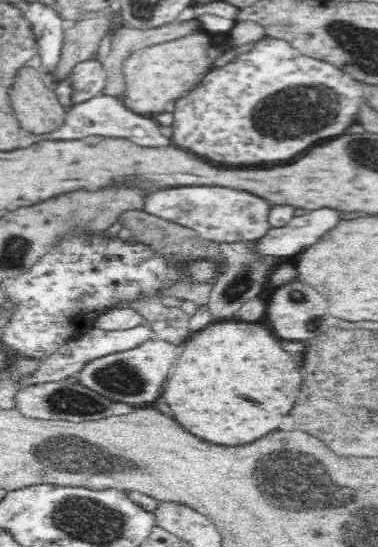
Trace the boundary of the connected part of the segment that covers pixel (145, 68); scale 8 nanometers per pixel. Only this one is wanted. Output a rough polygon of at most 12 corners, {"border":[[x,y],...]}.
{"border":[[202,32],[132,52],[121,103],[164,112],[210,70]]}

